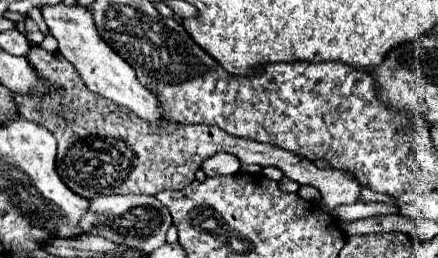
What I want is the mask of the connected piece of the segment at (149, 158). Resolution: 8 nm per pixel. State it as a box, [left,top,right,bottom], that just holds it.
[17,47,361,213]

